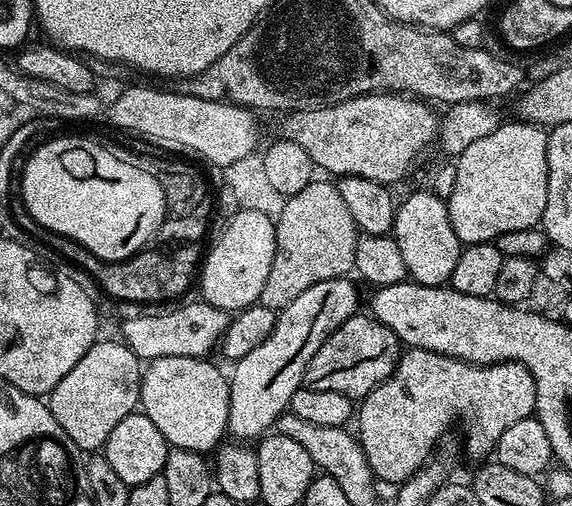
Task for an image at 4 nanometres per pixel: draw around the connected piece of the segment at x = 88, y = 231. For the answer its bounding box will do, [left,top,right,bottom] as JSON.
[20,135,166,260]

